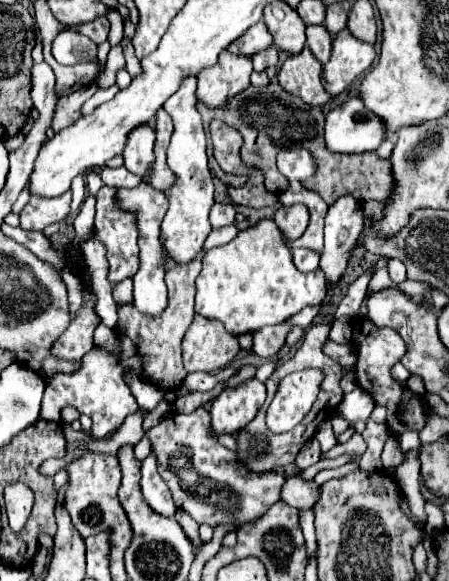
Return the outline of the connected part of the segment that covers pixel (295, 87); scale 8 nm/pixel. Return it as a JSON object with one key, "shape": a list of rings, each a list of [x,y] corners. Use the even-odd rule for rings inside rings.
{"shape":[[[304,48],[300,54],[290,56],[282,64],[276,78],[286,92],[300,96],[308,104],[322,106],[330,100],[330,94],[322,86],[320,70],[322,70],[320,62],[312,56],[308,48]]]}

